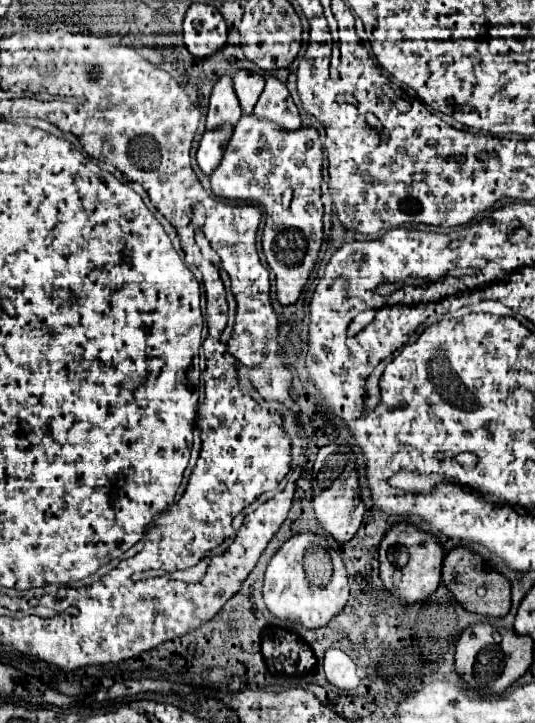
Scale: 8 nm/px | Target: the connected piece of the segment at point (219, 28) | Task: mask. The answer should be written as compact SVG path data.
M191 4L183 20L185 46L193 56L209 56L225 46L227 24L213 4Z

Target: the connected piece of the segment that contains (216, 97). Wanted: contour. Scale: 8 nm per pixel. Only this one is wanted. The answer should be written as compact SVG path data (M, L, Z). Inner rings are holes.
M221 76L213 86L209 110L207 110L207 128L217 128L221 124L237 124L241 118L241 108L237 94L233 90L231 76Z

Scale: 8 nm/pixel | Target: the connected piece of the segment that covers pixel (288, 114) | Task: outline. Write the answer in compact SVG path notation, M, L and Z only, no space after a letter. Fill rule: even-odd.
M275 76L267 78L265 90L259 96L259 102L253 110L255 116L263 116L267 120L273 120L275 124L281 124L285 128L301 128L299 110L287 90L287 86L277 80Z

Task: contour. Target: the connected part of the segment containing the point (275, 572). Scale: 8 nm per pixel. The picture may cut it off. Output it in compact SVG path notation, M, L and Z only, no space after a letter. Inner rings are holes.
M299 532L291 536L271 558L267 572L265 572L265 586L263 586L263 598L271 614L275 614L281 620L301 622L305 628L321 628L329 624L329 620L341 612L349 598L349 582L347 582L347 570L341 560L341 556L331 550L333 554L333 576L327 582L327 586L315 586L307 582L307 574L303 570L303 554L311 542L325 542L325 536L313 534L313 532Z

